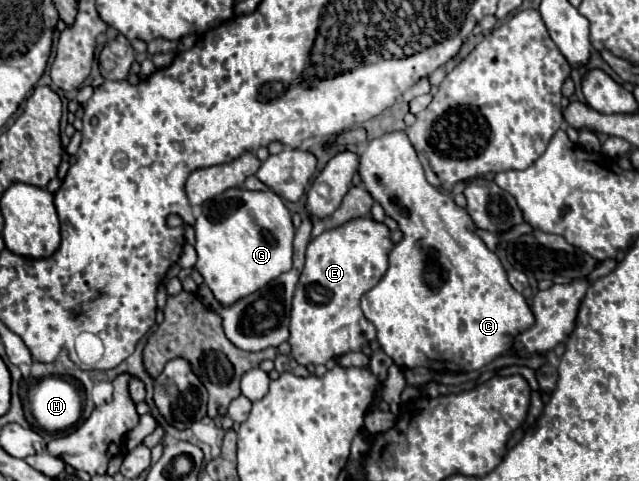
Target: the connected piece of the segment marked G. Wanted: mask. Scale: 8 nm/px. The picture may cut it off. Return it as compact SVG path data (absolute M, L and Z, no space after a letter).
M241 187L223 191L207 205L201 205L195 235L195 251L199 255L195 269L223 307L259 291L291 269L295 229L289 209L273 191L247 191Z

